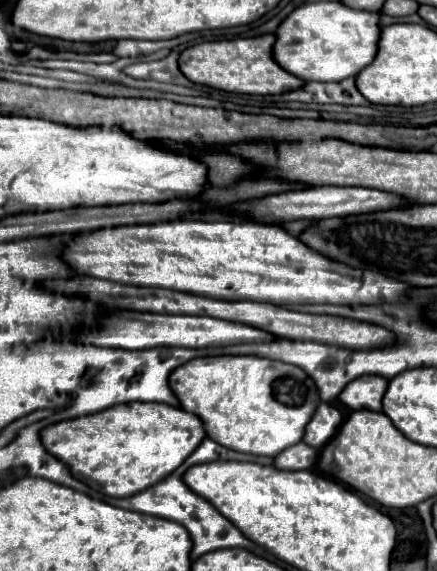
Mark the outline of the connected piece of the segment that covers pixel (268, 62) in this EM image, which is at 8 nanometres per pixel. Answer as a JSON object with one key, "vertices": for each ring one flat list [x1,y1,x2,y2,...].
{"vertices":[[263,34,255,38,233,38,233,40,213,40,201,42,179,56,181,72,195,84,205,84,225,92,237,94,283,94,289,90,297,90,305,84,299,76,283,70,273,58,275,34]]}

